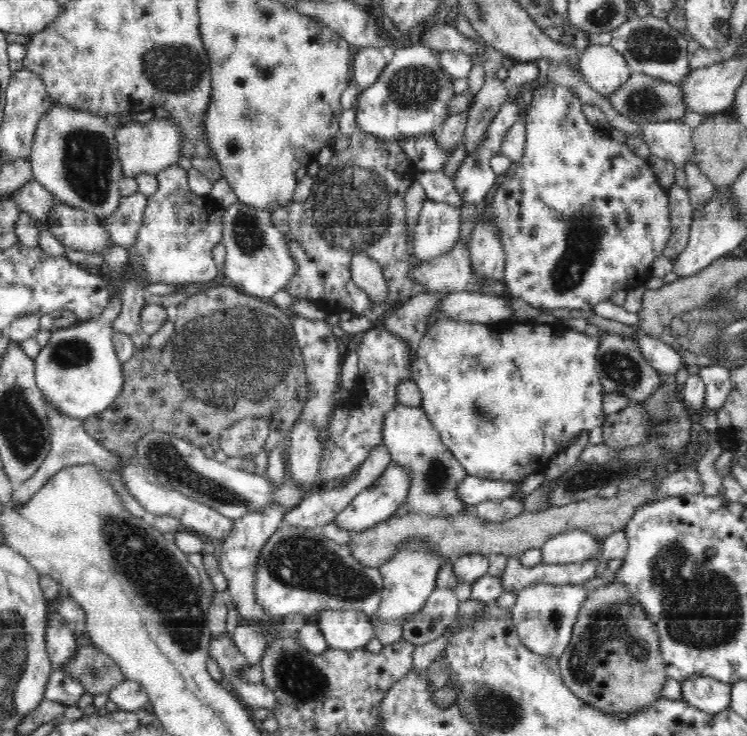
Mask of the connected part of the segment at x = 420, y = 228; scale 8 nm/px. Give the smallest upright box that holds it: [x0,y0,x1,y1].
[413,199,460,262]

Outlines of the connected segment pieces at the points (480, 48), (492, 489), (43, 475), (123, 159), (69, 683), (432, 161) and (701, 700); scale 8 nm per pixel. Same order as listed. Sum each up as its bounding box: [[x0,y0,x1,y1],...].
[[422,24,486,64],[459,474,521,506],[12,403,121,506],[115,118,182,179],[44,669,86,708],[401,134,450,171],[680,674,731,714]]

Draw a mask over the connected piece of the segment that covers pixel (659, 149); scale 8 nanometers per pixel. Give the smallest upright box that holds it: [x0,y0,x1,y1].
[640,120,694,167]

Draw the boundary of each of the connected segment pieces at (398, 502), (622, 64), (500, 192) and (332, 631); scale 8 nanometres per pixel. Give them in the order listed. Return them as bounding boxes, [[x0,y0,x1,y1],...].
[[333,461,412,533],[578,44,632,99],[477,84,672,310],[317,610,376,653]]

